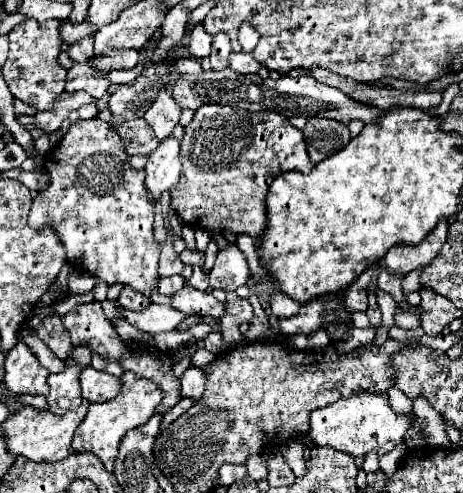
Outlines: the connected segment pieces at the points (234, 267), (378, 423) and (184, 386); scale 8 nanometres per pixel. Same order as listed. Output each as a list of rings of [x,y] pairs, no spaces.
[[[229,245],[227,249],[221,249],[209,273],[209,285],[213,289],[237,291],[237,287],[247,283],[247,279],[249,279],[249,267],[239,247]]]
[[[355,393],[347,399],[339,399],[337,403],[331,403],[327,407],[315,409],[311,411],[311,429],[309,429],[309,437],[315,445],[331,445],[337,451],[343,451],[347,455],[353,457],[363,457],[369,451],[377,451],[379,455],[389,453],[405,435],[407,427],[409,427],[409,417],[403,415],[395,415],[393,409],[387,403],[387,395],[385,393]]]
[[[189,367],[181,377],[181,397],[199,399],[205,391],[207,373],[203,367]]]

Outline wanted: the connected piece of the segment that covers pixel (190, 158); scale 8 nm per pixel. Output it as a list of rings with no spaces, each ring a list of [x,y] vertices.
[[[201,105],[195,111],[193,121],[185,127],[185,137],[181,139],[181,179],[171,189],[171,207],[177,217],[193,227],[195,231],[233,231],[247,233],[253,239],[263,237],[267,227],[267,205],[265,197],[273,179],[285,171],[309,173],[313,163],[307,155],[303,131],[293,127],[287,117],[279,113],[251,113],[239,107],[227,105]]]

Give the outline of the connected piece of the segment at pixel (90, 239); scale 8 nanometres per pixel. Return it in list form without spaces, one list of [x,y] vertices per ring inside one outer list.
[[[81,119],[63,137],[63,141],[45,157],[45,171],[49,173],[49,187],[39,191],[33,199],[33,207],[29,213],[29,225],[41,229],[45,225],[53,227],[65,249],[67,259],[71,263],[79,263],[97,279],[105,283],[125,283],[131,289],[151,297],[151,291],[159,285],[159,253],[161,245],[153,235],[153,205],[151,197],[147,197],[145,187],[145,171],[133,169],[129,165],[129,155],[123,151],[123,139],[119,139],[117,131],[111,131],[109,123],[101,119]]]

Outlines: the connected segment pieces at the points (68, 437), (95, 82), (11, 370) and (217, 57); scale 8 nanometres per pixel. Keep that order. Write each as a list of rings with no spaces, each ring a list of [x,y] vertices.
[[[83,399],[81,407],[77,411],[65,413],[65,415],[55,415],[51,411],[39,411],[33,409],[31,405],[21,407],[19,411],[11,413],[7,417],[7,421],[3,423],[1,431],[7,437],[7,449],[17,457],[17,455],[25,455],[31,461],[61,461],[67,459],[67,455],[71,455],[71,441],[73,441],[73,433],[79,427],[79,423],[85,419],[89,409],[89,403]]]
[[[81,63],[81,65],[73,65],[67,71],[67,79],[65,79],[65,91],[87,91],[91,97],[101,99],[105,95],[109,87],[109,79],[105,79],[103,75],[99,75],[89,63]]]
[[[19,341],[5,357],[5,385],[17,395],[47,395],[49,371],[39,365],[31,349]]]
[[[219,33],[213,37],[213,51],[209,55],[211,59],[211,67],[213,69],[225,69],[225,63],[229,63],[229,55],[231,55],[231,45],[229,45],[229,37]]]

